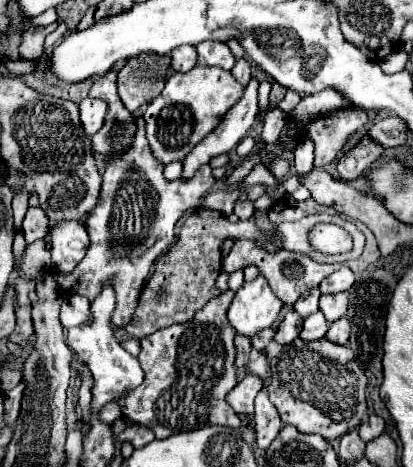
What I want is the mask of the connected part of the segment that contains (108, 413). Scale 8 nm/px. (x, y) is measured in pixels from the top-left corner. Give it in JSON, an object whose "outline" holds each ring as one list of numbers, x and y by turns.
{"outline":[[110,402,110,404,106,404,106,406,102,408,100,418,102,418,104,422,114,422,114,420,122,418,122,412,120,412,120,410,122,410,122,408,116,406,116,402]]}

